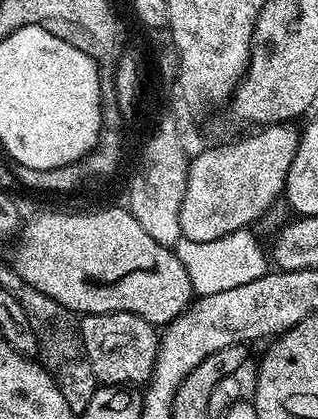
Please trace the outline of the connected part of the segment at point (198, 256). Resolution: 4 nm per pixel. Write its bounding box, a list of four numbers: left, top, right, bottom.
[173,228,268,297]

